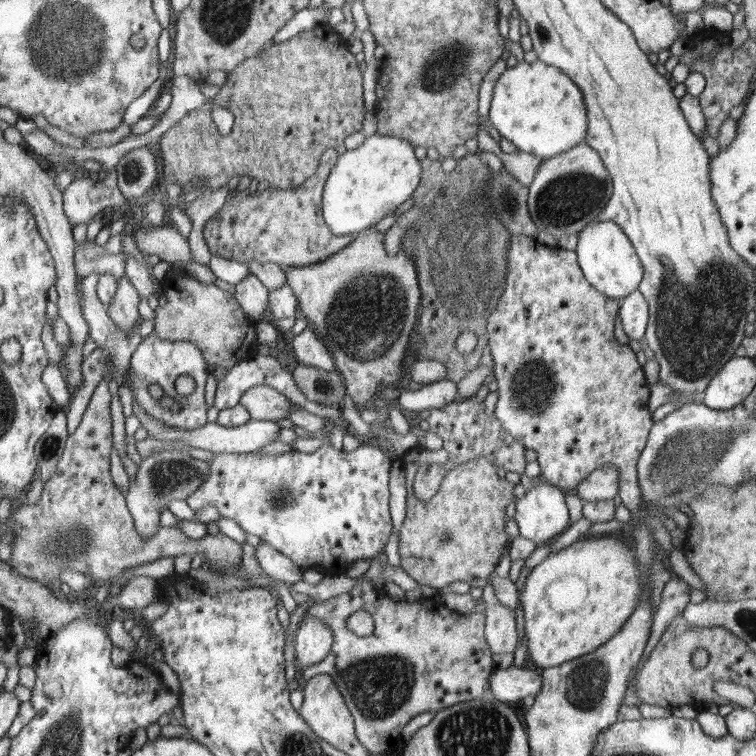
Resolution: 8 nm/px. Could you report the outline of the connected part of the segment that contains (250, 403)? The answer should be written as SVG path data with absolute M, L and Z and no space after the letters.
M256 385L242 394L239 404L248 409L254 420L278 422L290 418L294 403L274 386Z

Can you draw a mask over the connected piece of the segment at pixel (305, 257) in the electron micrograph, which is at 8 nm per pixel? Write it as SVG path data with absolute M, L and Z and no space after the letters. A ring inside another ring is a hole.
M328 148L324 151L323 158L320 158L320 166L316 169L316 174L312 178L304 181L298 187L290 189L278 189L268 187L260 191L260 194L248 194L248 190L238 190L236 183L230 189L230 195L226 197L224 205L217 212L217 215L206 221L204 226L204 240L210 249L212 256L218 256L236 263L243 263L248 266L250 262L273 263L282 268L288 267L308 267L317 263L322 263L336 252L343 251L354 240L352 235L335 236L323 220L323 194L324 187L327 186L328 175L336 166L336 161L340 158L336 149Z

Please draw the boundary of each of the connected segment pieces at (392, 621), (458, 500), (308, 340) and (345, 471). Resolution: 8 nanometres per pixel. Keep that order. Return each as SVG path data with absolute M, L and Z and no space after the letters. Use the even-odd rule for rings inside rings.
M365 575L354 579L350 591L330 600L315 602L308 607L307 614L316 616L330 625L334 642L328 656L308 666L300 672L298 678L307 682L313 676L328 674L339 686L339 691L346 698L347 708L355 722L355 733L359 741L372 753L386 753L400 742L402 728L410 718L423 713L437 713L456 704L492 696L489 692L494 666L490 668L490 649L486 637L487 617L480 612L464 615L451 609L444 602L392 602L374 590L372 582ZM356 611L366 611L374 620L374 633L366 636L356 635L348 629L348 618Z
M404 454L400 457L400 460L403 461L404 472L406 472L406 488L408 494L406 500L406 517L404 518L399 534L401 567L420 585L442 589L452 584L452 582L466 582L466 584L469 584L471 587L483 589L486 586L486 582L488 582L490 570L494 572L494 568L497 567L496 564L499 564L498 560L506 554L506 548L508 548L508 542L510 542L510 538L508 538L508 534L506 534L506 506L514 500L514 488L516 488L516 484L509 482L505 478L500 478L500 476L496 474L496 470L494 470L492 464L484 464L484 459L472 459L466 463L460 464L460 466L448 468L446 474L444 474L444 478L442 478L442 482L440 482L440 488L438 488L438 492L436 492L435 496L428 501L420 501L417 500L413 488L414 475L416 475L416 471L418 471L418 456L408 458L408 456Z
M306 328L300 334L294 336L292 348L300 364L336 371L331 353L327 350L326 345L316 337L312 328Z
M327 442L319 447L315 452L300 452L290 451L281 455L272 455L272 452L224 452L216 453L214 457L211 457L208 462L210 466L210 473L206 475L206 479L200 483L200 486L196 488L193 494L190 494L185 500L188 506L195 512L206 508L208 505L214 506L218 510L218 514L221 518L232 518L236 521L236 524L240 525L240 528L248 534L254 534L258 536L260 540L266 542L276 548L278 552L284 553L284 556L290 557L296 565L302 569L316 569L324 571L325 574L346 574L348 567L352 561L358 559L374 559L376 554L386 546L388 542L388 536L392 532L392 520L390 520L390 510L388 510L388 498L390 498L390 492L388 492L388 472L390 472L390 460L388 460L388 454L378 447L371 445L360 445L356 450L352 452L344 451L344 448L334 448Z

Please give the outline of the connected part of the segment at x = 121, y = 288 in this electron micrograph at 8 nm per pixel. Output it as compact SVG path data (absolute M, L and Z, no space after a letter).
M122 276L117 282L117 290L107 306L108 316L118 325L118 329L124 332L136 330L141 316L138 314L138 305L141 302L139 292L129 282L126 276Z

